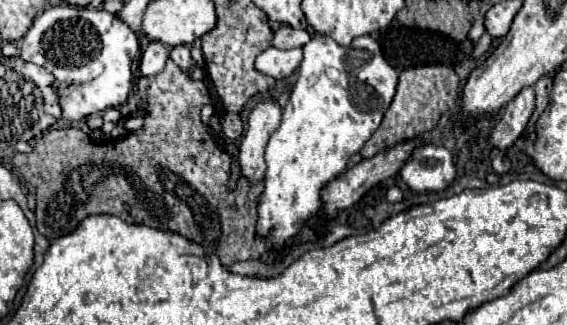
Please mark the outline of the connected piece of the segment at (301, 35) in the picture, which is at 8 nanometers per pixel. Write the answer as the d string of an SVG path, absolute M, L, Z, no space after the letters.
M281 25L275 31L273 45L277 49L295 49L295 47L303 47L309 39L311 39L311 35L305 29L291 29L289 25Z

